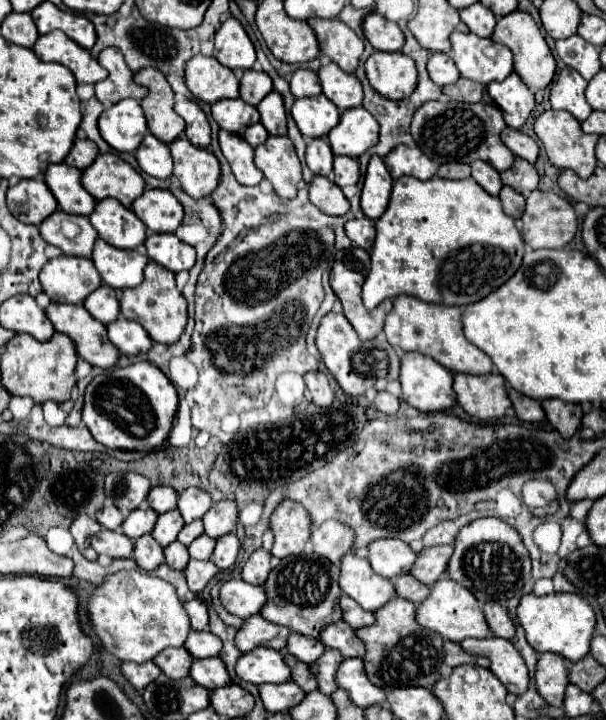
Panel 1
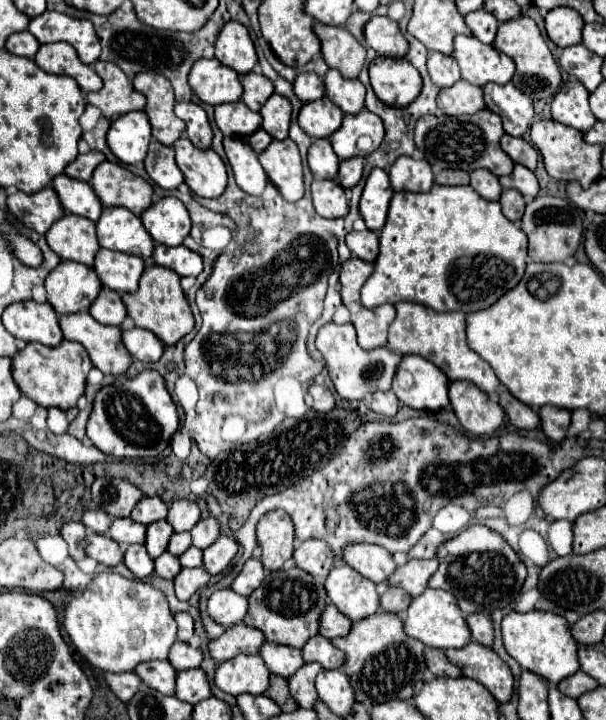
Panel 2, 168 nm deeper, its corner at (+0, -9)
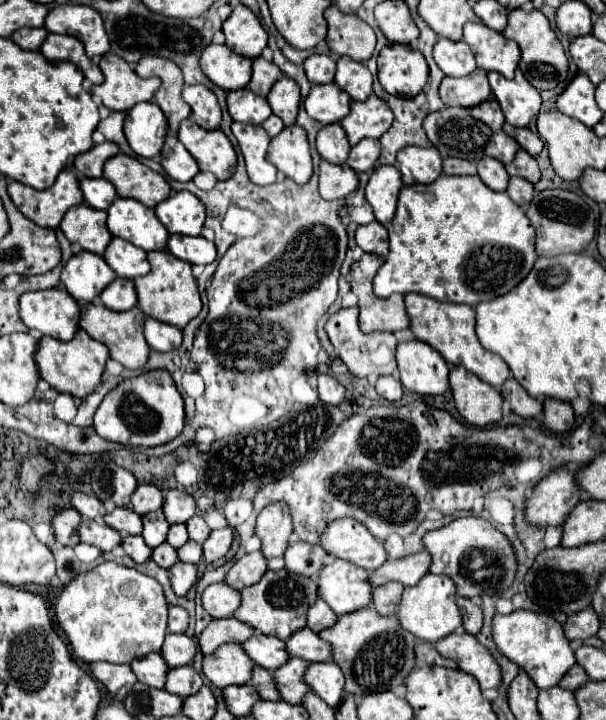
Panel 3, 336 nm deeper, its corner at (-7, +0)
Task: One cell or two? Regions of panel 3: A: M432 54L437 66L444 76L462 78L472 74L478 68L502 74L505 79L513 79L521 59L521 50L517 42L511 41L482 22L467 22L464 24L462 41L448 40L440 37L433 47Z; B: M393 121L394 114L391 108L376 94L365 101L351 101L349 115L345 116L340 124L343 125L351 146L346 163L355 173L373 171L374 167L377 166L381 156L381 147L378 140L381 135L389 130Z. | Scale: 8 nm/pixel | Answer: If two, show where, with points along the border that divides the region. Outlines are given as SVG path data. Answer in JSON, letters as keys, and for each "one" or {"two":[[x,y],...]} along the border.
{"A":{"two":[[462,41],[470,47],[478,66]]},"B":{"two":[[377,141],[372,137],[364,137],[351,147]]}}

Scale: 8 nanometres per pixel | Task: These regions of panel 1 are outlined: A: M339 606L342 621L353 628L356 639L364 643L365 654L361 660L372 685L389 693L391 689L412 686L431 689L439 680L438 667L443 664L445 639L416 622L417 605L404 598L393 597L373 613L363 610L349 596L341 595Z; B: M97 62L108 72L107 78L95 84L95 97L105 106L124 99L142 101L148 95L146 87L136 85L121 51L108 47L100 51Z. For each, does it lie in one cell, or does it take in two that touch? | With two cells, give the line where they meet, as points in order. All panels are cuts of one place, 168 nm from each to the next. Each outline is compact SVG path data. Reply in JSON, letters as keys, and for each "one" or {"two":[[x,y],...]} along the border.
{"A":{"two":[[373,613],[374,621],[370,625],[358,627],[354,630]]},"B":"one"}

